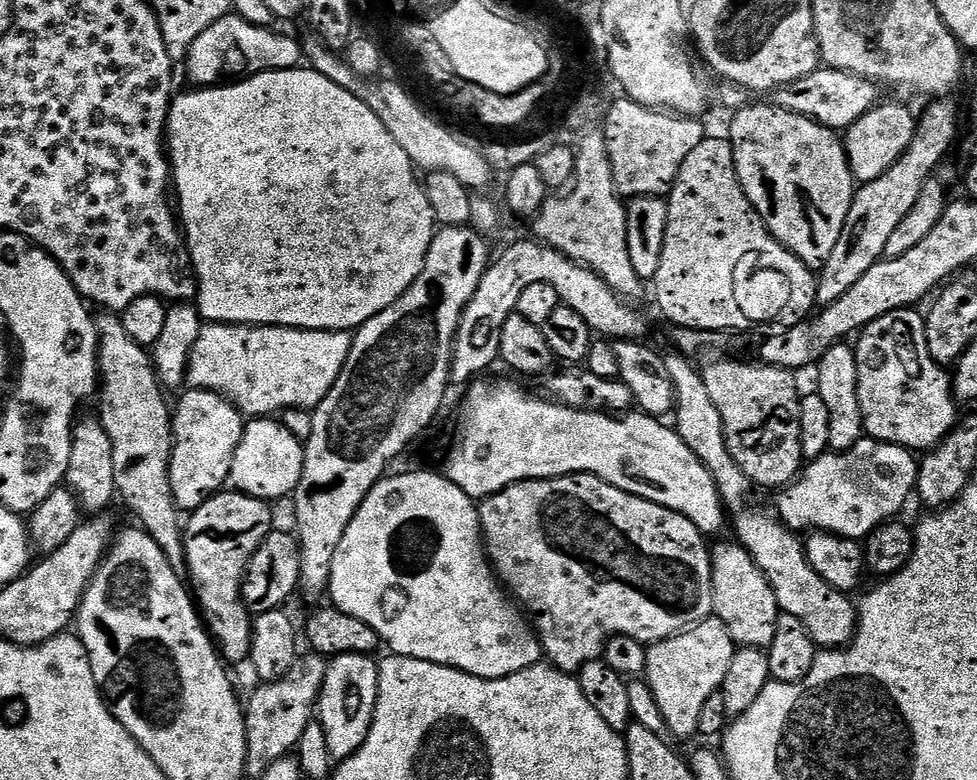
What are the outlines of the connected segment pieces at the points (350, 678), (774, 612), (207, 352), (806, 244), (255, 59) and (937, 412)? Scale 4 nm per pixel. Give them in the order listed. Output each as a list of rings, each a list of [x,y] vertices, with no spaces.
[[[346,653],[327,665],[318,701],[318,722],[326,734],[328,754],[333,761],[350,759],[366,742],[376,709],[379,673],[377,661],[371,655]]]
[[[739,542],[732,544],[712,544],[711,611],[724,623],[733,644],[740,648],[766,650],[774,642],[774,630],[781,610],[776,605],[774,590],[754,562],[754,558]]]
[[[210,324],[201,327],[190,350],[186,380],[192,388],[217,392],[245,417],[268,418],[283,408],[315,409],[334,386],[348,357],[352,336],[346,332],[311,332],[305,328],[275,328],[265,324]]]
[[[771,102],[765,104],[749,103],[747,106],[739,109],[732,120],[732,133],[730,139],[732,142],[732,153],[734,154],[734,166],[738,174],[738,182],[746,194],[748,201],[754,206],[754,210],[764,220],[768,227],[768,233],[775,238],[787,252],[793,252],[798,259],[809,266],[822,266],[830,254],[834,254],[834,246],[838,246],[838,234],[842,234],[842,226],[846,226],[846,214],[850,214],[852,197],[856,195],[857,185],[854,183],[852,167],[848,165],[848,153],[843,139],[840,140],[833,129],[822,126],[817,120],[806,118],[802,114],[794,114],[790,110],[782,110]]]
[[[235,14],[223,16],[214,22],[214,26],[202,30],[202,34],[194,38],[186,57],[188,76],[193,80],[193,85],[216,86],[221,83],[220,76],[240,78],[245,74],[297,67],[302,60],[301,41],[279,36],[272,31],[271,27],[260,28]]]
[[[915,307],[899,308],[885,316],[879,316],[874,322],[870,322],[859,333],[858,341],[854,344],[854,351],[857,362],[857,396],[858,405],[861,406],[862,418],[864,419],[863,431],[867,433],[871,439],[881,440],[884,444],[897,444],[899,448],[906,448],[909,450],[917,450],[916,448],[924,448],[923,450],[931,450],[935,448],[941,440],[947,438],[950,431],[952,431],[958,423],[958,415],[956,416],[957,401],[954,399],[952,391],[952,382],[949,373],[945,371],[941,365],[934,362],[934,358],[928,349],[926,342],[926,326],[924,325],[925,317],[916,313]]]

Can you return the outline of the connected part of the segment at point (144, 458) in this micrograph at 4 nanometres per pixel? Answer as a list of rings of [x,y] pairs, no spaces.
[[[100,314],[95,317],[98,337],[98,419],[112,443],[114,452],[114,482],[119,499],[137,516],[139,527],[158,542],[162,554],[171,562],[173,568],[180,570],[184,562],[184,530],[182,513],[176,506],[176,497],[168,487],[168,462],[172,455],[174,437],[170,404],[164,401],[165,389],[156,375],[156,365],[152,363],[149,349],[143,348],[130,334],[126,334],[121,317],[116,314]]]

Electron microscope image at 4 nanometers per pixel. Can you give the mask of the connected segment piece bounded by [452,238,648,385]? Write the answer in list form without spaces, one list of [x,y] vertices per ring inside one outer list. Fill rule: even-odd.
[[[535,238],[527,239],[510,245],[497,260],[495,257],[489,263],[488,268],[482,274],[482,282],[478,282],[478,290],[474,290],[472,301],[464,307],[464,312],[460,315],[460,328],[456,331],[456,347],[452,354],[452,380],[455,383],[465,383],[464,385],[467,385],[469,382],[475,381],[477,377],[484,374],[484,371],[492,363],[497,363],[500,360],[500,335],[502,334],[502,326],[506,322],[506,318],[510,318],[516,312],[518,298],[522,296],[522,290],[526,290],[526,286],[532,286],[538,283],[554,286],[561,305],[565,308],[572,308],[574,314],[581,316],[588,323],[593,333],[599,334],[601,337],[611,338],[613,341],[639,341],[647,334],[648,324],[644,321],[643,314],[635,312],[628,305],[631,303],[625,297],[619,296],[601,276],[594,274],[580,264],[576,264],[570,257],[565,256],[564,253],[558,250],[554,250],[549,244],[541,244]]]

